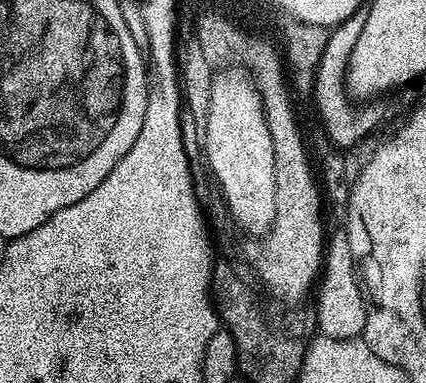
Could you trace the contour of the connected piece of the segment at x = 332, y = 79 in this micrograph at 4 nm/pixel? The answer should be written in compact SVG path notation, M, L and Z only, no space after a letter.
M352 16L330 31L327 46L325 46L314 78L311 104L312 107L317 107L318 117L316 119L325 129L331 143L337 150L346 150L345 148L351 147L352 144L359 143L364 136L371 135L385 120L384 114L377 108L365 108L362 112L356 112L353 109L355 107L354 101L345 87L345 71L349 69L351 50L355 50L358 27L358 17Z

